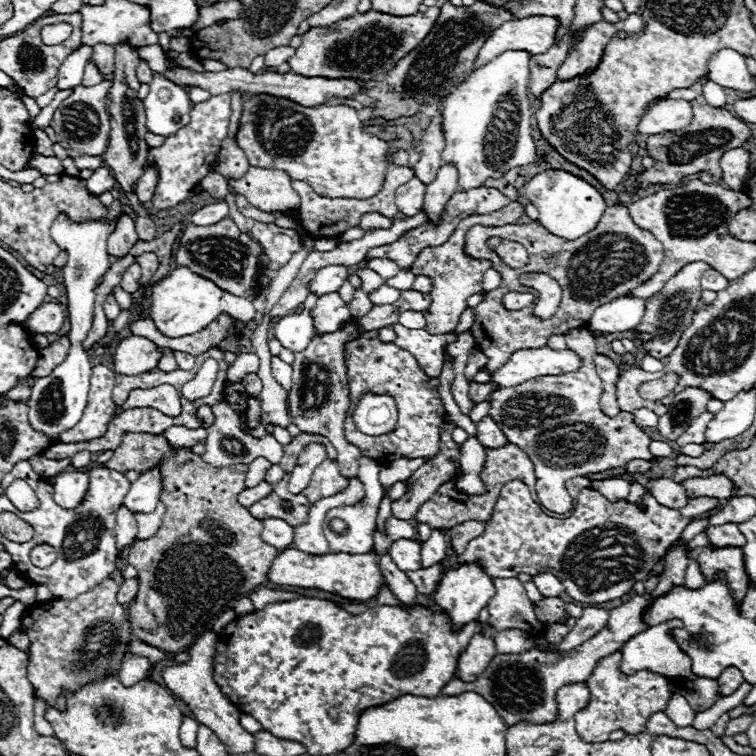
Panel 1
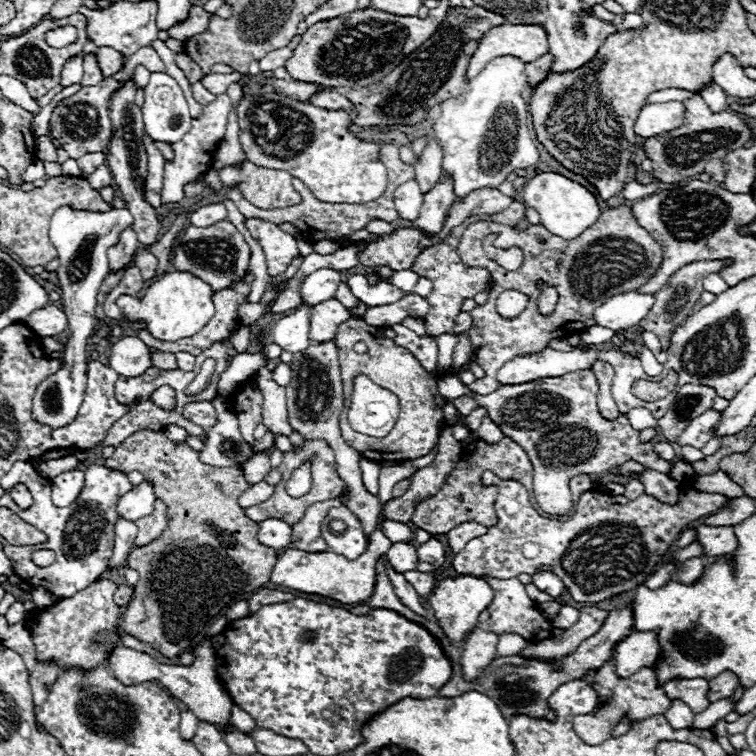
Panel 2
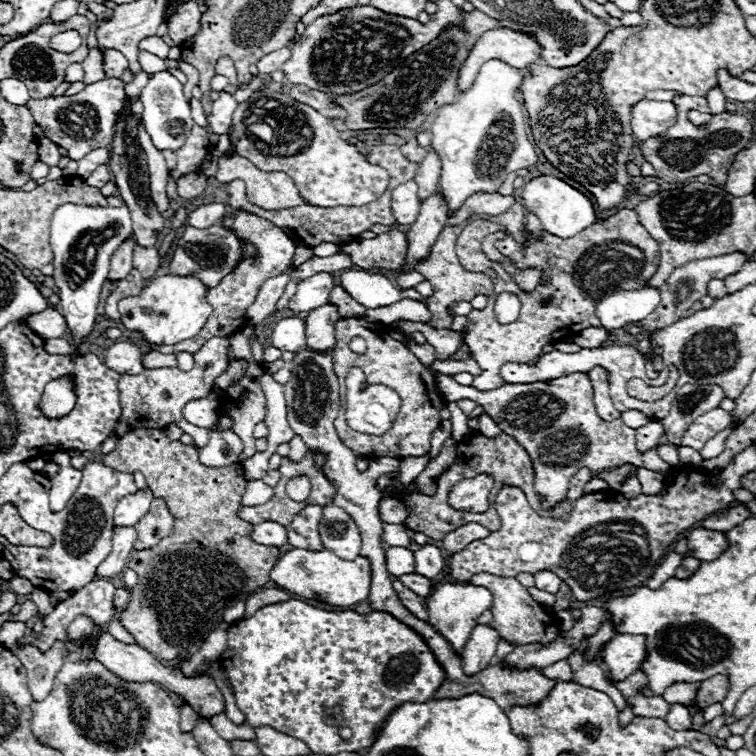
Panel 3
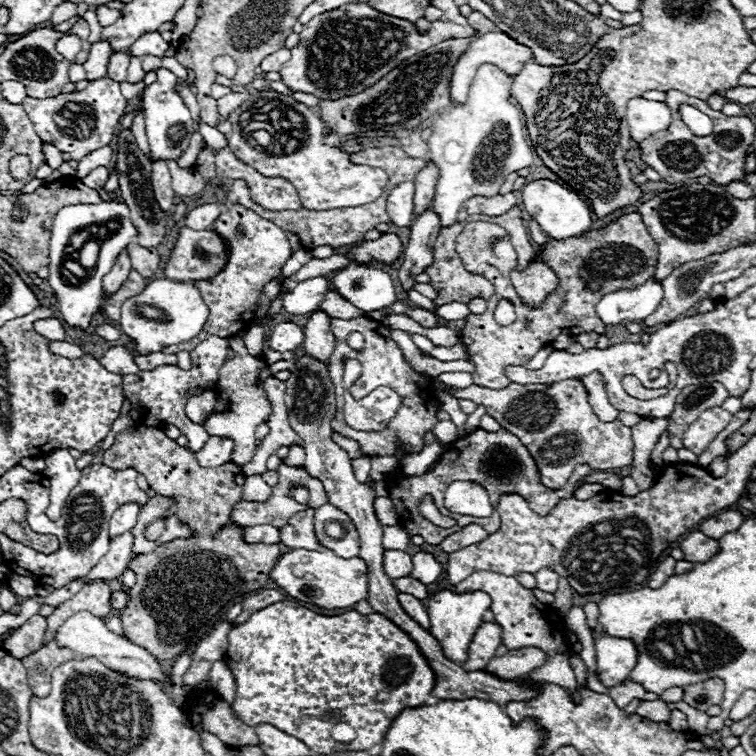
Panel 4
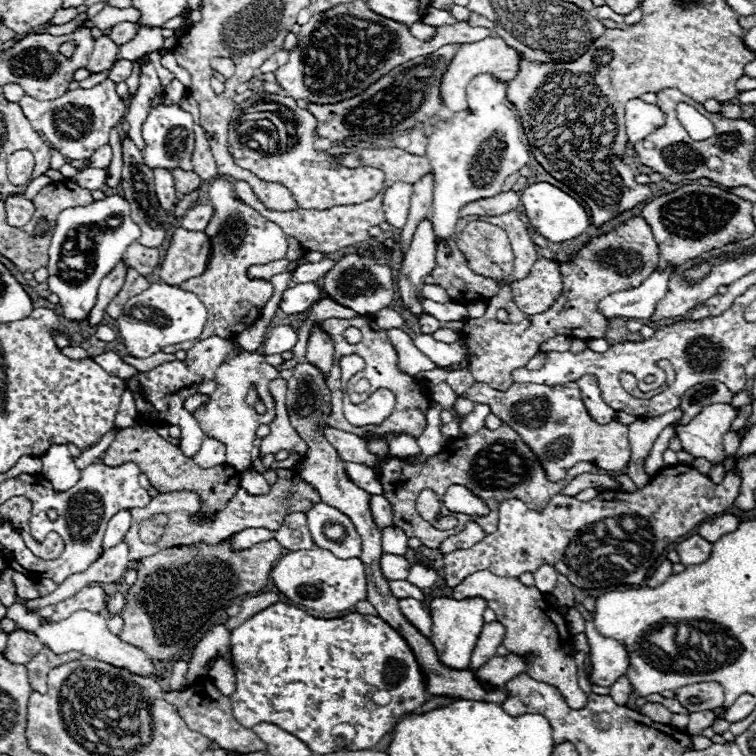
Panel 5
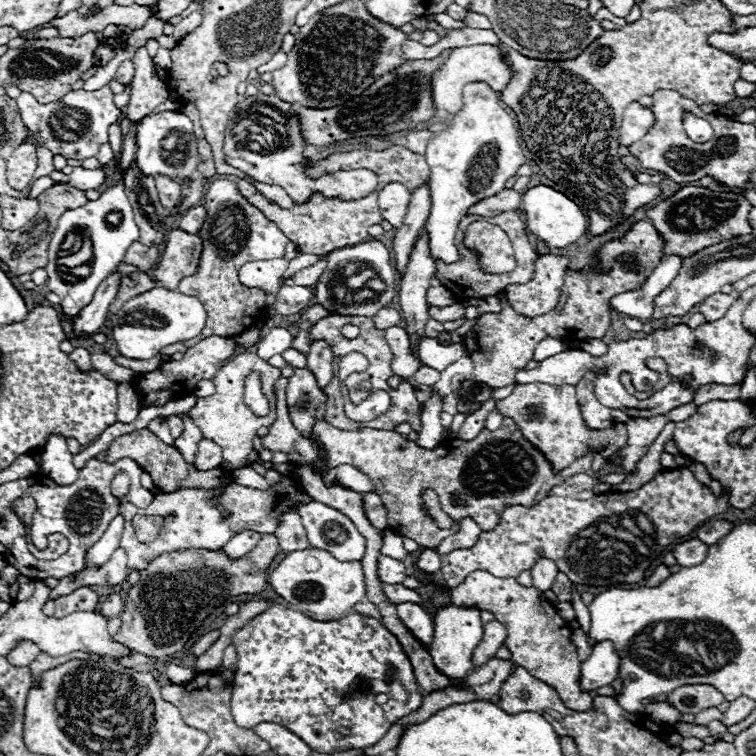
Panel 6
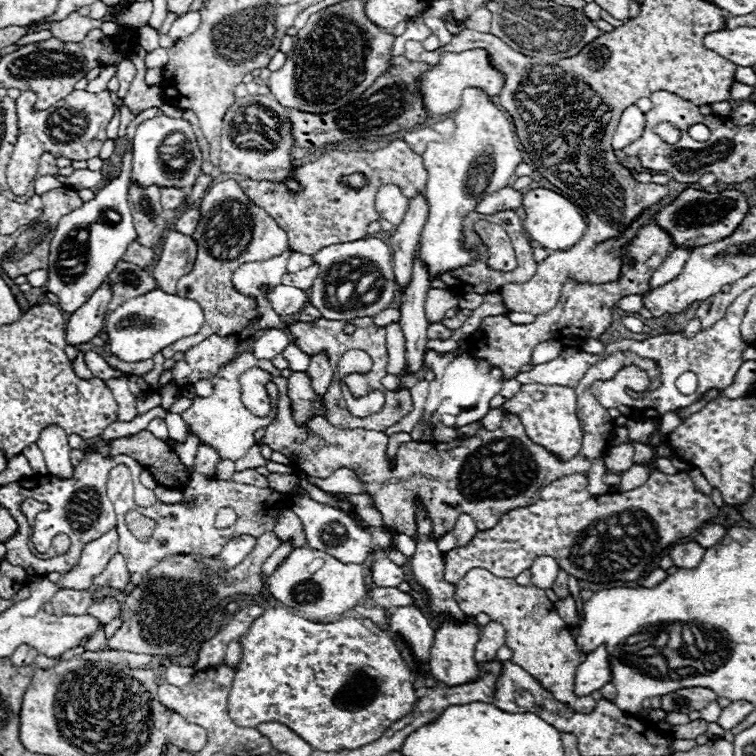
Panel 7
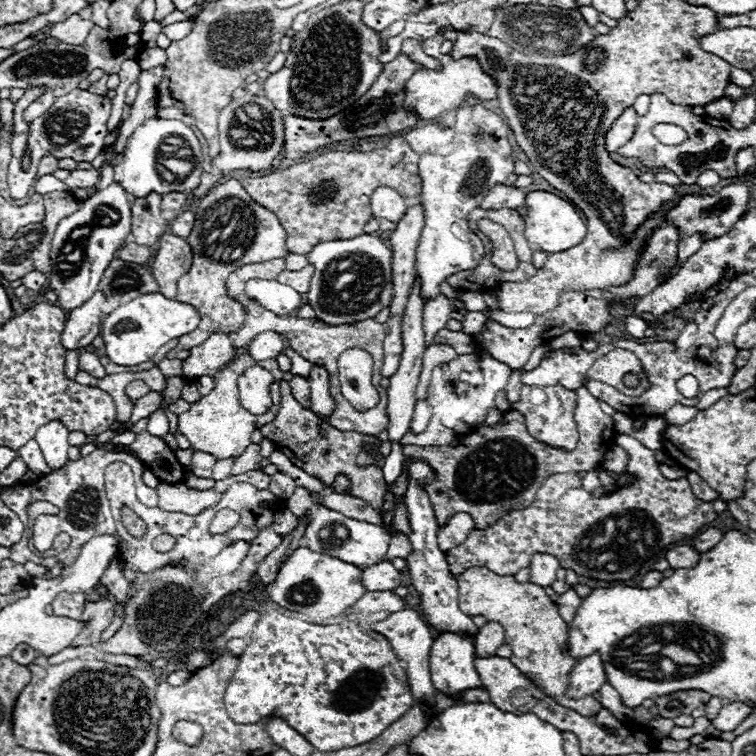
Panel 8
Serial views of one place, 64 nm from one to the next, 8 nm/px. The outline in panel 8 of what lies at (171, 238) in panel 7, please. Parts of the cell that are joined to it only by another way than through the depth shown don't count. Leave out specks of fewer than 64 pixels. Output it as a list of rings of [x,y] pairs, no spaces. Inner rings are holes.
[[[166,232],[160,238],[160,244],[152,260],[152,270],[150,270],[164,296],[168,298],[176,296],[178,278],[188,272],[190,264],[192,264],[192,250],[188,242],[180,236]]]

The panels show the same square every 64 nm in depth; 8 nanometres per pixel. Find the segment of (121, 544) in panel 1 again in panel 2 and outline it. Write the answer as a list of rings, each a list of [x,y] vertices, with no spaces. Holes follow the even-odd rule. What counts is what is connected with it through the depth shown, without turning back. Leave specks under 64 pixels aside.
[[[118,520],[116,522],[116,530],[114,530],[114,552],[112,552],[112,558],[108,562],[108,570],[126,566],[126,558],[128,558],[130,550],[134,548],[136,532],[138,532],[138,528],[136,528],[134,522],[126,522],[126,520]]]

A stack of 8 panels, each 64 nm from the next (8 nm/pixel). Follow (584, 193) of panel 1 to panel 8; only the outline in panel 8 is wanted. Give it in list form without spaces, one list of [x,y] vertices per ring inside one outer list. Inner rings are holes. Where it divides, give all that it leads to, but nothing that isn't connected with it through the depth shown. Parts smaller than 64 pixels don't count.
[[[528,192],[526,210],[528,210],[528,214],[524,218],[524,222],[526,222],[524,236],[532,246],[536,246],[542,252],[554,254],[554,252],[568,250],[568,248],[580,244],[586,236],[586,222],[582,220],[582,216],[578,216],[576,208],[570,202],[558,198],[550,192]]]

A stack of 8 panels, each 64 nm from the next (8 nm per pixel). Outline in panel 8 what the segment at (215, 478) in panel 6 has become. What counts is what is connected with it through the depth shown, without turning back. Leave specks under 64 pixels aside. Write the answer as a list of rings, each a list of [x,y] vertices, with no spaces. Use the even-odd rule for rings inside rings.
[[[142,430],[136,434],[136,440],[128,448],[132,448],[140,456],[140,460],[148,464],[148,468],[156,474],[160,482],[178,484],[180,480],[184,480],[184,466],[180,466],[174,456],[174,450],[170,450],[162,438]]]

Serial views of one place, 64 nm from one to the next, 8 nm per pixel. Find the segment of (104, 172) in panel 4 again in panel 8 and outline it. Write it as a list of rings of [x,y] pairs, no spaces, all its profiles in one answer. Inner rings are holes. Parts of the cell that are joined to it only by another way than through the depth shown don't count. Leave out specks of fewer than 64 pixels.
[[[72,170],[70,176],[64,180],[70,188],[94,188],[100,178],[98,170]]]

